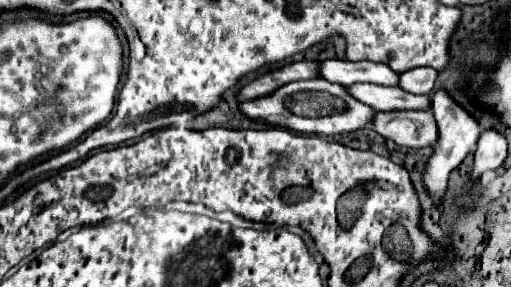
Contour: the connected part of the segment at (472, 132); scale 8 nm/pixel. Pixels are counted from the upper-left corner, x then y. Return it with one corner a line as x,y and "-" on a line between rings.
445,89
435,91
433,95
433,113
435,113
435,121
439,127
439,141
435,145
435,153
431,155
425,175
423,175
423,183
425,187
431,191
433,199
439,201
447,189
447,177
449,173
461,165
461,161
467,157
467,153
471,151
471,147
477,143
479,135
481,135
481,125
479,121
465,109
461,107

